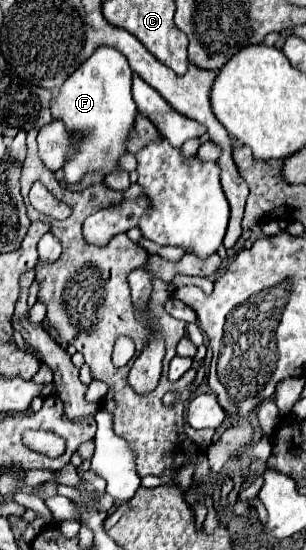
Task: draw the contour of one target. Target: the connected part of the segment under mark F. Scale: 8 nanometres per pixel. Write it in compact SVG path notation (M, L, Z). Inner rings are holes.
M98 46L98 50L94 50L94 54L58 90L54 90L54 118L62 120L74 134L86 132L76 154L64 166L66 182L80 182L90 170L100 170L104 174L118 170L116 162L120 154L126 152L126 142L138 114L130 86L132 70L126 62L126 56L118 54L118 50L112 50L110 46Z

